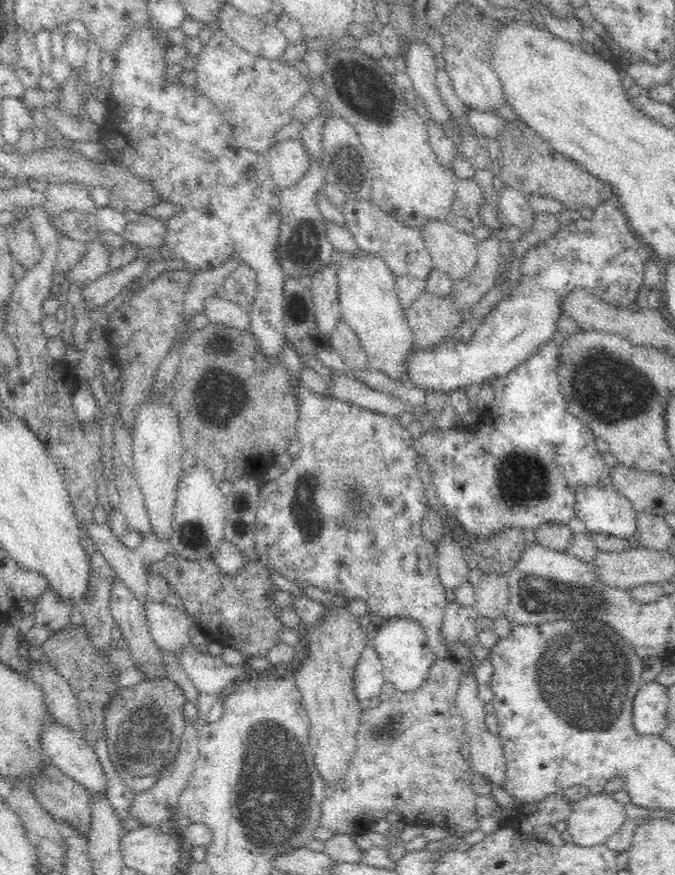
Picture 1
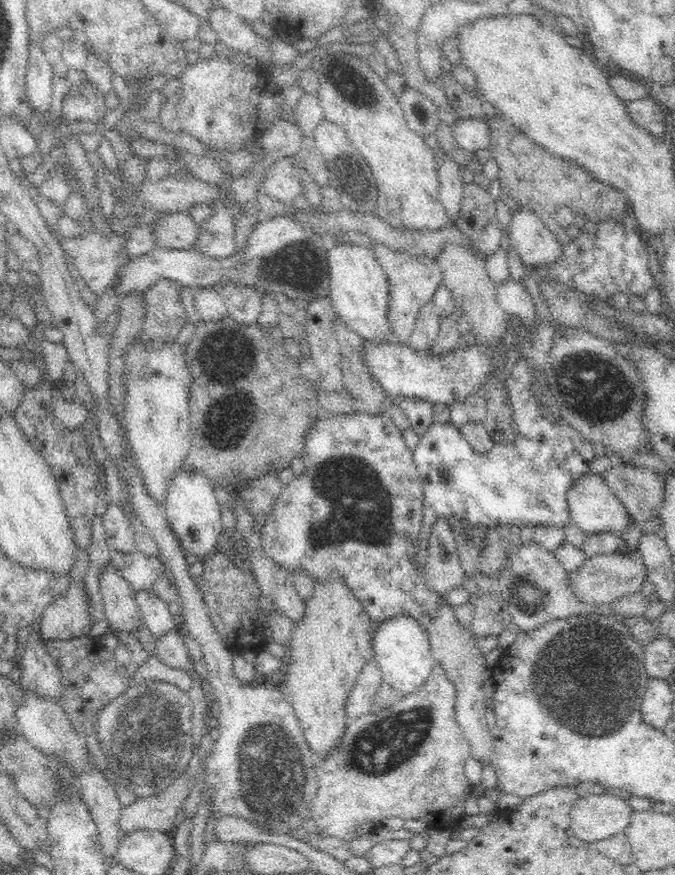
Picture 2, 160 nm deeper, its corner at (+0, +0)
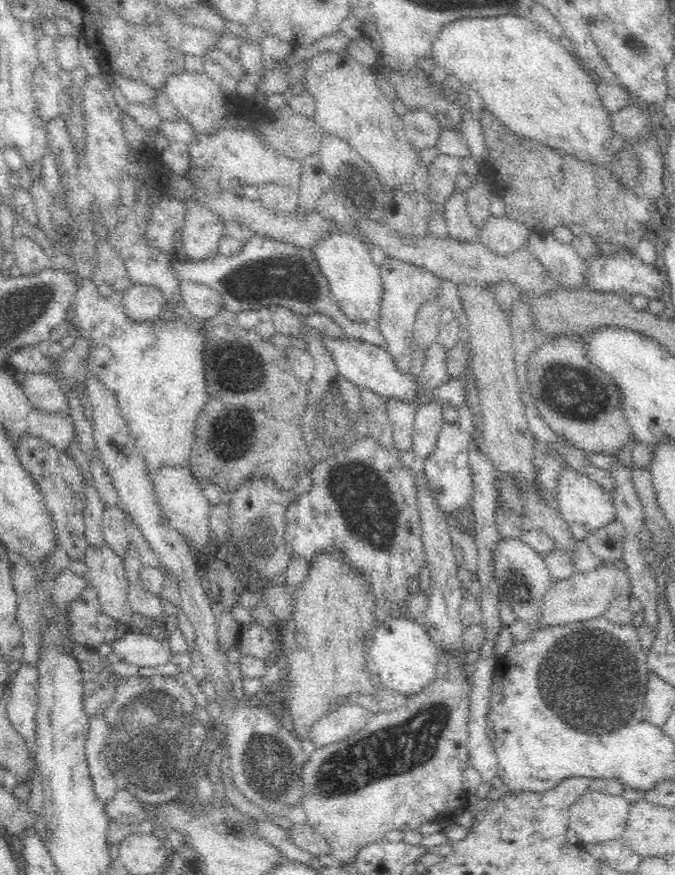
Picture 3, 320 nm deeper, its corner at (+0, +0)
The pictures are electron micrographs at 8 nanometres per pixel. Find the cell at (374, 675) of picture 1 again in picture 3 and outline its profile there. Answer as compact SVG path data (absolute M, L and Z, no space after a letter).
M344 705L334 712L318 718L312 724L311 732L304 742L312 742L312 746L322 748L328 744L336 744L340 740L346 740L348 736L354 736L364 724L368 724L368 714L365 708L358 705Z

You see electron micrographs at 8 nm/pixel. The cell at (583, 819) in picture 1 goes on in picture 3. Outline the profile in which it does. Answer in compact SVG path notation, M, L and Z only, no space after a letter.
M590 787L570 807L567 828L574 830L575 841L584 845L620 839L626 828L629 807L630 803L622 795L611 795L605 790L596 791Z

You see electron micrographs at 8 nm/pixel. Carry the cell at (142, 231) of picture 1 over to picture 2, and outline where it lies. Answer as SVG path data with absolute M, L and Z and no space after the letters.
M190 211L169 213L154 225L157 247L160 249L195 249L202 232L202 226L190 215Z

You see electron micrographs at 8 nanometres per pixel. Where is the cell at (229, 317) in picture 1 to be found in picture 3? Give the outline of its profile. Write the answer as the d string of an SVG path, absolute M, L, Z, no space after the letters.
M182 280L178 284L178 290L182 298L179 307L181 314L190 315L195 320L205 322L224 307L220 293L209 286Z

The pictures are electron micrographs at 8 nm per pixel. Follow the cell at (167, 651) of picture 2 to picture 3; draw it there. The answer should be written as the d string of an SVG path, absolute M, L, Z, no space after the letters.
M134 627L111 646L111 652L118 656L119 662L139 668L159 668L166 665L172 655L167 640L160 642L146 631Z

